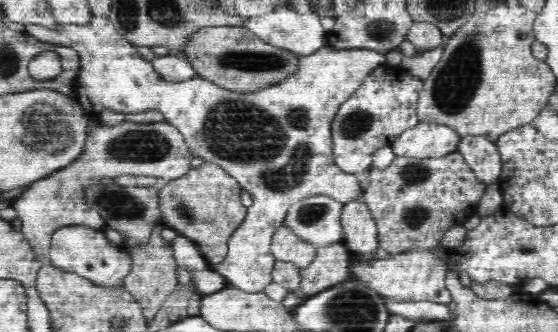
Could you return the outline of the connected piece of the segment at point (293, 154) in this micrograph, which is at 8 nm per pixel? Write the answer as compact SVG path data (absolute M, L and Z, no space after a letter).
M96 17L92 22L92 26L74 26L74 25L62 25L62 29L58 32L53 30L46 30L41 26L36 25L26 25L26 32L30 36L37 38L40 42L51 42L58 43L66 46L74 47L81 54L81 69L80 73L76 79L76 89L77 89L77 101L79 106L84 111L85 115L90 119L100 120L102 112L118 112L124 115L134 115L141 114L144 112L149 112L152 110L158 110L166 116L167 122L172 123L186 138L186 143L191 149L194 156L201 157L204 161L213 162L221 166L224 170L228 171L239 183L242 188L245 188L253 196L252 207L247 211L246 221L236 229L236 232L230 236L228 242L228 256L224 264L220 266L215 266L216 271L222 274L230 285L237 286L247 293L262 293L265 292L265 288L272 283L273 277L271 276L273 271L273 266L275 263L275 256L271 251L271 238L275 227L282 223L286 216L288 215L289 209L296 204L296 202L301 201L304 198L308 198L312 195L328 195L332 198L337 198L338 201L344 204L350 204L352 202L357 202L358 204L364 204L364 189L360 186L360 183L356 179L354 174L347 174L343 170L340 170L331 160L331 143L330 143L330 123L334 120L336 112L338 112L338 106L342 105L342 102L346 102L347 98L350 98L352 94L362 85L362 82L371 76L374 70L377 68L387 66L388 56L386 53L378 52L372 49L335 49L332 47L322 47L316 52L302 55L301 60L301 73L297 77L290 78L288 81L282 82L278 85L273 85L267 87L265 90L260 90L256 93L243 94L237 91L227 90L225 87L219 86L217 83L211 82L210 79L195 77L190 80L185 80L183 82L169 82L166 79L162 79L150 61L142 59L138 54L133 44L130 44L122 35L118 34L111 23L109 17Z

